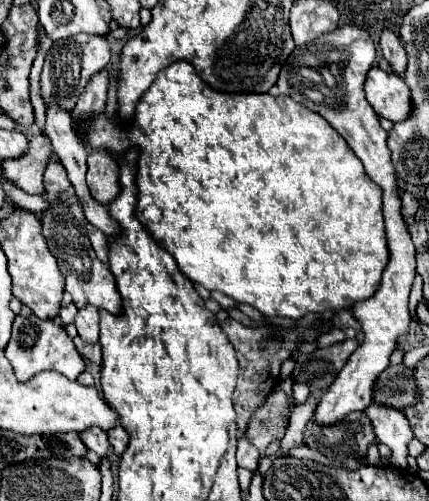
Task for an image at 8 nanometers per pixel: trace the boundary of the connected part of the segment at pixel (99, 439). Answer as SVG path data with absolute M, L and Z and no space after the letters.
M97 428L85 430L85 434L81 434L81 440L87 446L87 450L93 450L101 458L109 458L113 454L113 448L109 446L107 434L101 432L101 430L97 430Z

